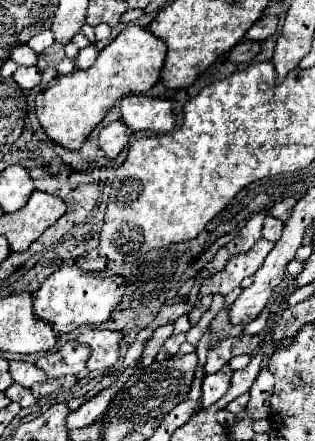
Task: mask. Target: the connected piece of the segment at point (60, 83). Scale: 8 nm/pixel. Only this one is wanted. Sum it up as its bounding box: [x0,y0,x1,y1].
[37,24,167,150]

